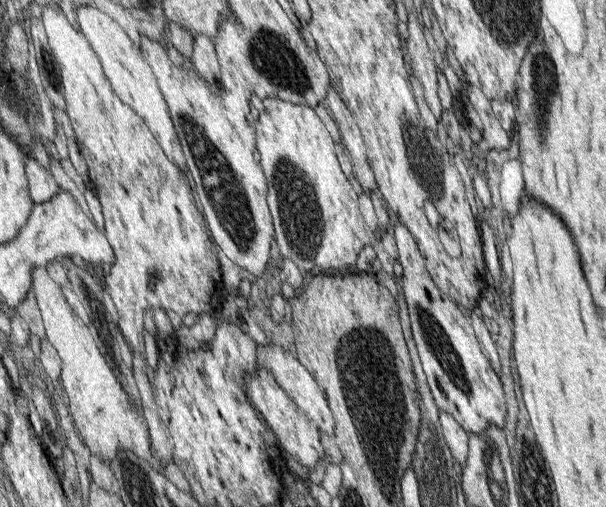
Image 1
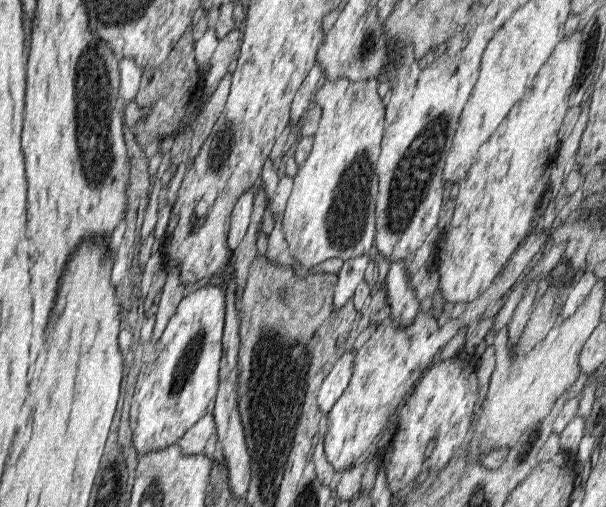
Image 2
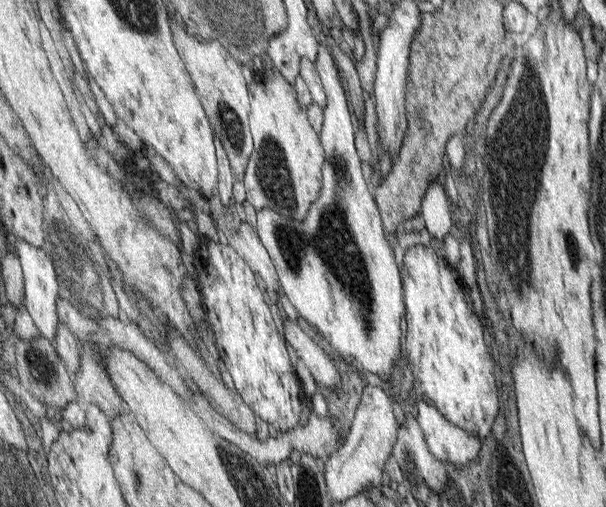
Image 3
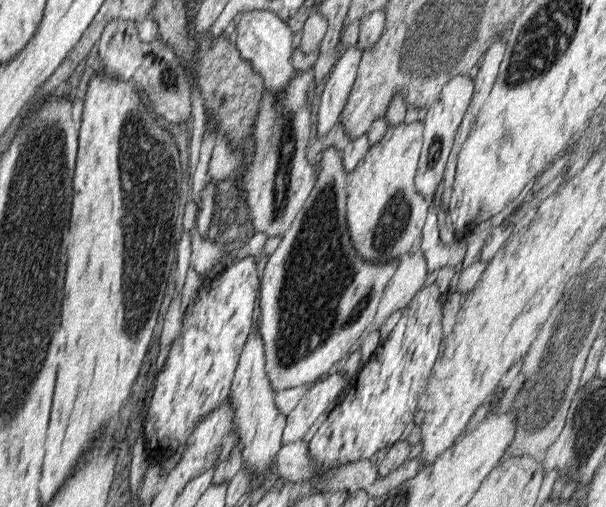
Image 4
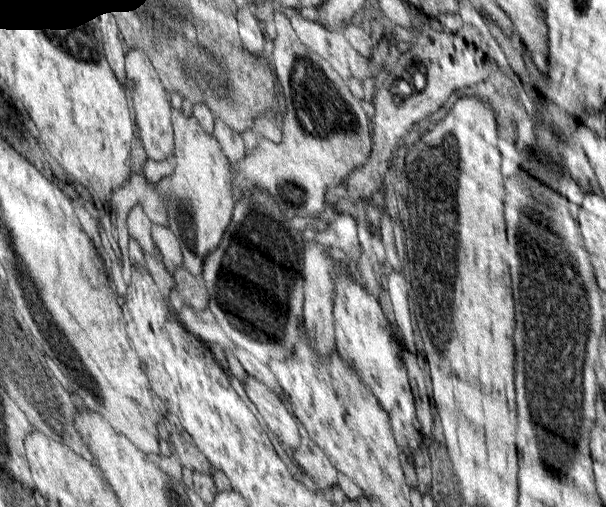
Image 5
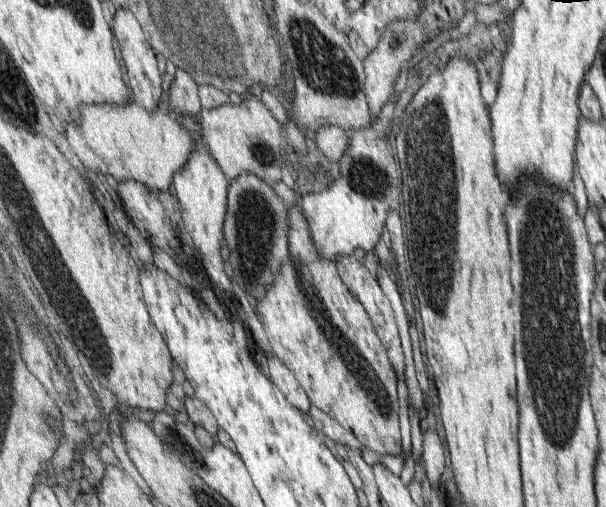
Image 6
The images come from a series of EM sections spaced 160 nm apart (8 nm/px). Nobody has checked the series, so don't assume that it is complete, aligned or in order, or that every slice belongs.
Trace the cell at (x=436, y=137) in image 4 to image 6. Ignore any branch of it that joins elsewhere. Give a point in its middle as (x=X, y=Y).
(x=146, y=82)

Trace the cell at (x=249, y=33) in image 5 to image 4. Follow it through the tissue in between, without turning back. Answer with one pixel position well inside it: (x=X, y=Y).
(x=341, y=76)

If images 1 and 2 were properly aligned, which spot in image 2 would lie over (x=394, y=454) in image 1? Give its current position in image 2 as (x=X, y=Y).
(x=252, y=458)

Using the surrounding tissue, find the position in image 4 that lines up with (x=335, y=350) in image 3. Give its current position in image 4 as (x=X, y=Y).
(x=305, y=388)

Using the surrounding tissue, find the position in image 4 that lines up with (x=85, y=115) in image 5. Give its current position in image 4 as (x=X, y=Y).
(x=516, y=131)

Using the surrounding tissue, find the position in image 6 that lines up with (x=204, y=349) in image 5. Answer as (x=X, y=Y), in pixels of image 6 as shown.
(x=221, y=321)

